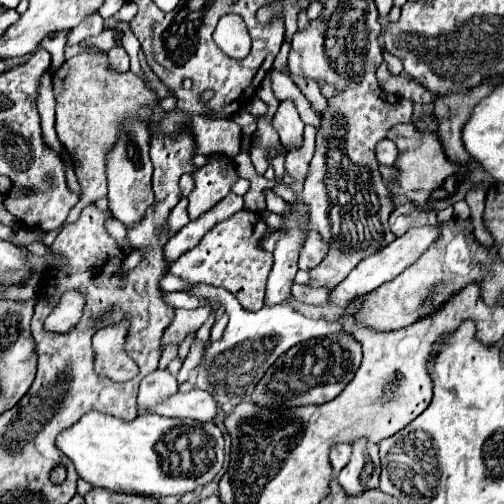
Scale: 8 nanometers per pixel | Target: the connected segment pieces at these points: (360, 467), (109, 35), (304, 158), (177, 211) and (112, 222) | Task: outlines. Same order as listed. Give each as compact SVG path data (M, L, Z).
M362 438L352 444L352 450L350 462L338 474L338 484L344 488L346 496L358 496L364 490L374 490L380 480L378 446Z
M104 30L100 36L96 36L96 38L86 38L84 42L86 42L86 44L94 44L94 46L104 48L104 50L110 50L110 48L114 48L114 46L120 44L120 36L118 36L114 30Z
M306 126L306 134L304 134L304 148L300 148L296 152L296 156L286 156L286 172L294 178L294 192L300 194L304 188L304 180L308 174L308 164L310 158L314 154L314 136L316 136L316 128L314 126Z
M182 198L182 200L176 204L176 208L172 208L172 212L170 212L170 216L168 216L168 230L170 230L172 234L176 234L180 228L184 228L184 226L190 222L190 220L188 220L186 206L188 206L188 200Z
M110 217L106 221L106 228L111 237L113 237L119 244L124 247L128 247L127 231L125 226L120 222L116 221L114 217Z

